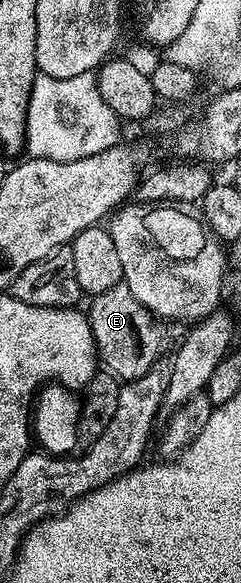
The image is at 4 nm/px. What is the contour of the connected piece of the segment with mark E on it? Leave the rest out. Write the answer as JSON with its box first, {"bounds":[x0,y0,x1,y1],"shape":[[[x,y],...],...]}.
{"bounds":[87,285,158,383],"shape":[[[125,285],[111,288],[102,294],[92,295],[93,302],[87,309],[87,317],[91,324],[91,336],[97,349],[100,365],[108,373],[122,383],[135,380],[145,374],[146,368],[158,361],[157,346],[149,342],[153,338],[153,325],[155,319]]]}

